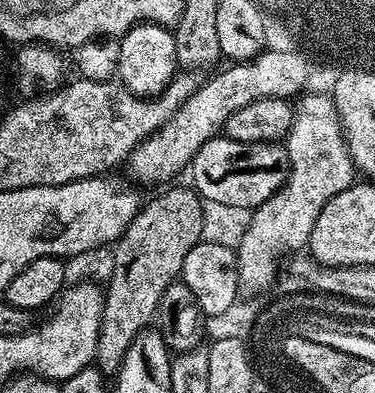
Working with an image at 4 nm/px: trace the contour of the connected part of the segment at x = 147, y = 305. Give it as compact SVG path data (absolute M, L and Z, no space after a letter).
M188 186L175 187L153 201L149 200L137 212L136 217L131 221L121 238L117 240L113 247L114 265L111 268L113 276L109 279L109 291L104 292L105 313L103 322L99 329L99 341L97 342L97 357L95 366L100 369L102 375L106 377L116 376L121 367L123 357L127 357L127 349L131 341L141 331L146 330L156 318L157 306L160 303L163 293L169 267L180 269L183 261L186 260L187 253L194 248L197 242L200 242L202 231L202 207L200 196Z

